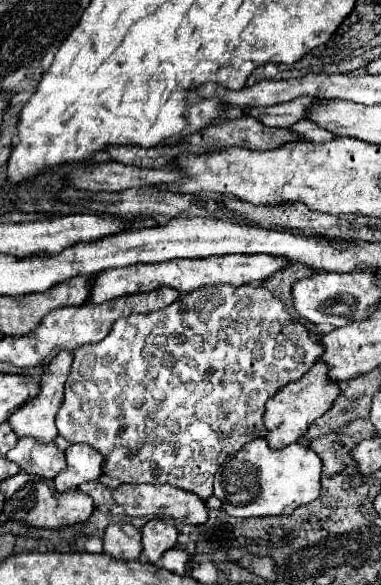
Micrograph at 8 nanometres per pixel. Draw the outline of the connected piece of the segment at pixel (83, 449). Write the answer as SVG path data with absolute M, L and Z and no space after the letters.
M71 444L65 450L65 456L67 470L53 480L57 492L77 488L79 484L97 480L103 474L103 456L87 444Z

